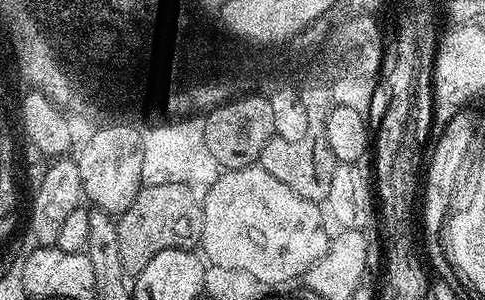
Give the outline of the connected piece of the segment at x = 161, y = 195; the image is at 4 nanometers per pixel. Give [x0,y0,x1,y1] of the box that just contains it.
[117,184,203,274]

